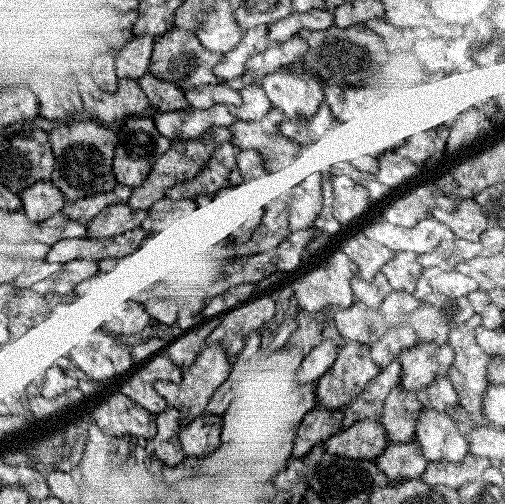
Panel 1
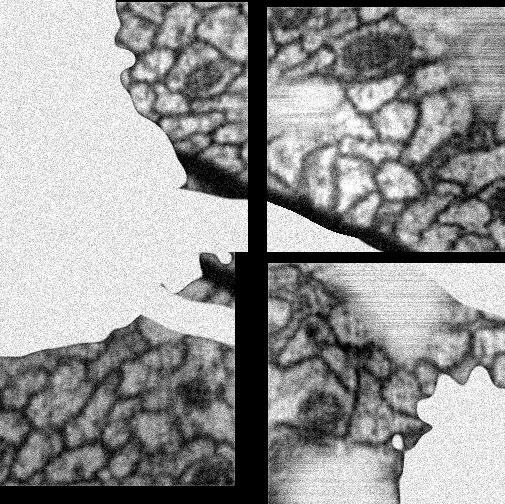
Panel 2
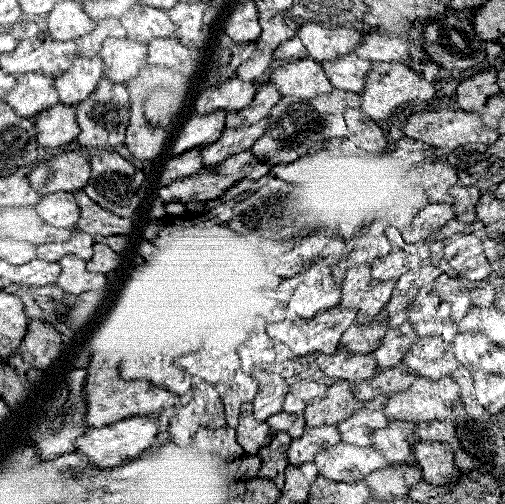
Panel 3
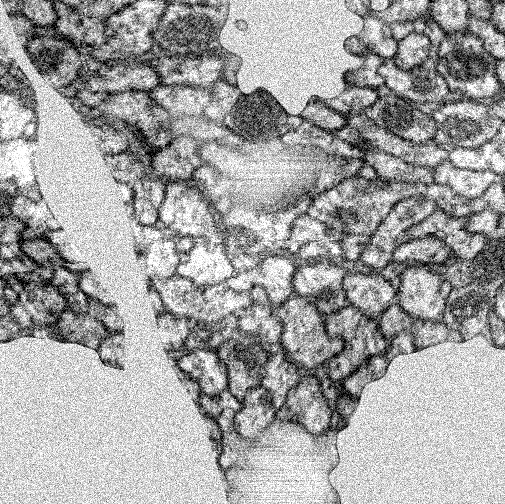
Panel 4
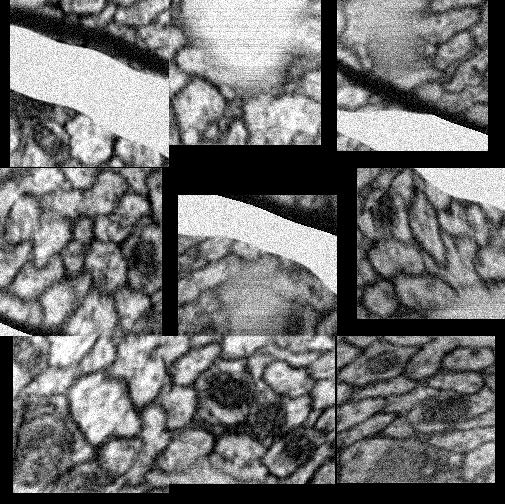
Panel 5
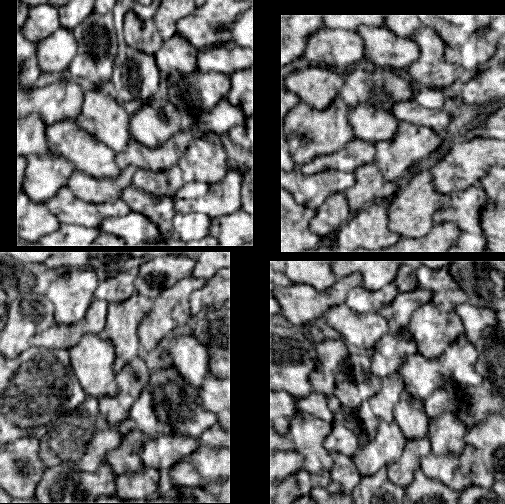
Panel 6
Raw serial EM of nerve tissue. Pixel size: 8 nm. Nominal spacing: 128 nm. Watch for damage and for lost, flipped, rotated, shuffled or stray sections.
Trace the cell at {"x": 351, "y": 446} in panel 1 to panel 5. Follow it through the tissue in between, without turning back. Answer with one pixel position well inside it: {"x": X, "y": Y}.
{"x": 219, "y": 271}

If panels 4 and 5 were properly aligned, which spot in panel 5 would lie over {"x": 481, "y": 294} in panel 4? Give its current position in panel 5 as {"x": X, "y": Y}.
{"x": 36, "y": 133}

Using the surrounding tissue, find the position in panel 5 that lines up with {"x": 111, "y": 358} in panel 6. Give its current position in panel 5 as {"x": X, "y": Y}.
{"x": 124, "y": 391}

